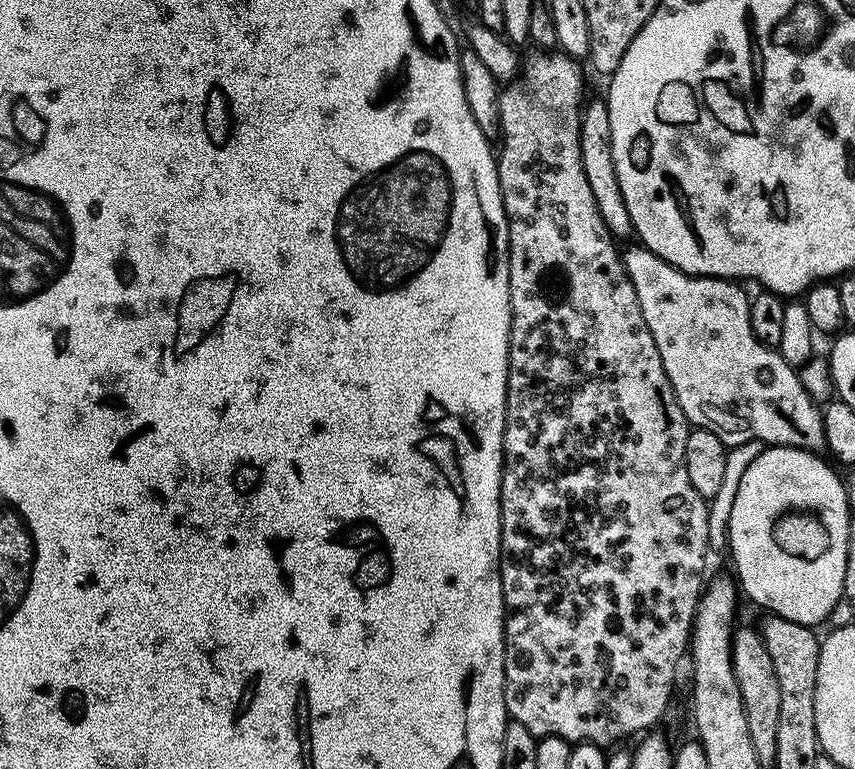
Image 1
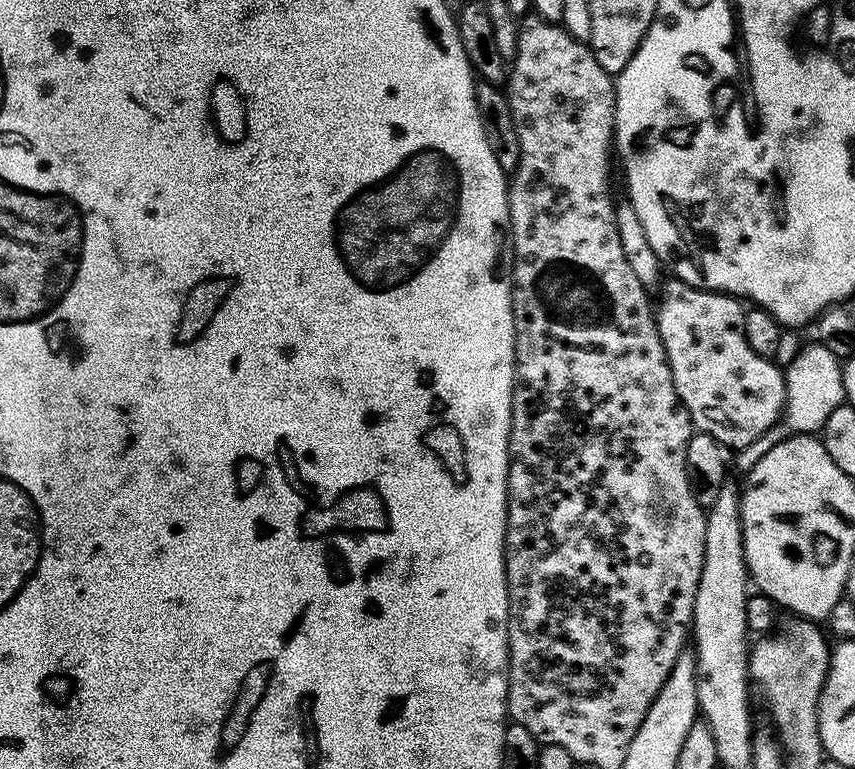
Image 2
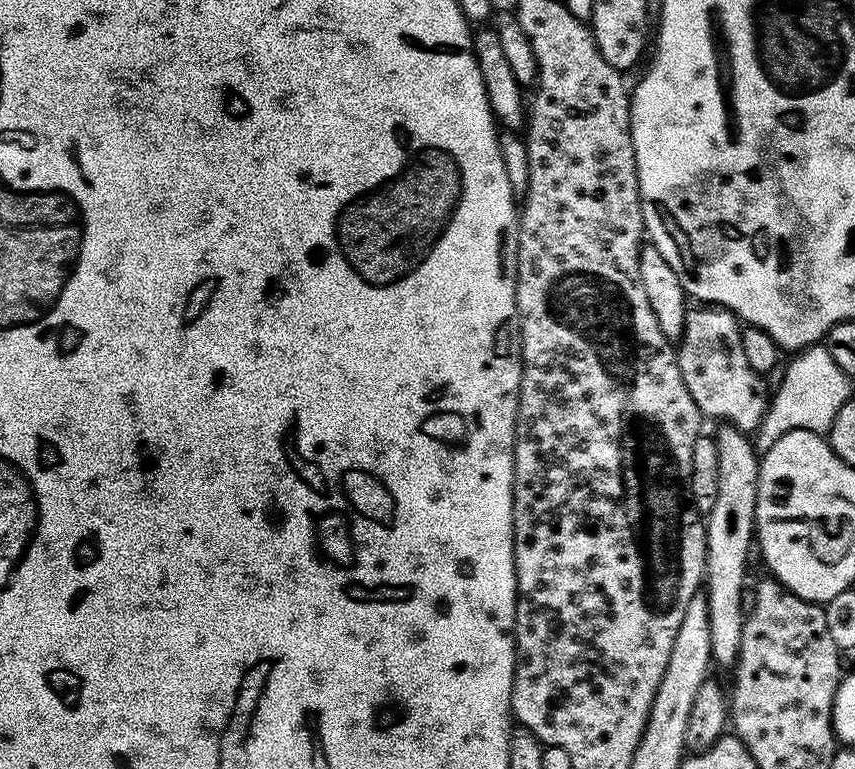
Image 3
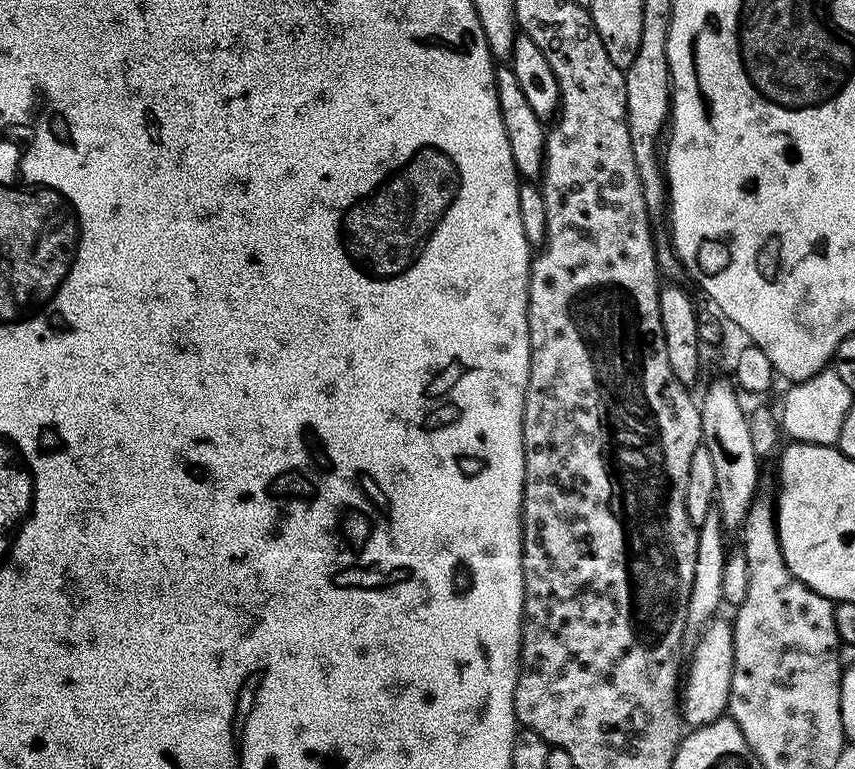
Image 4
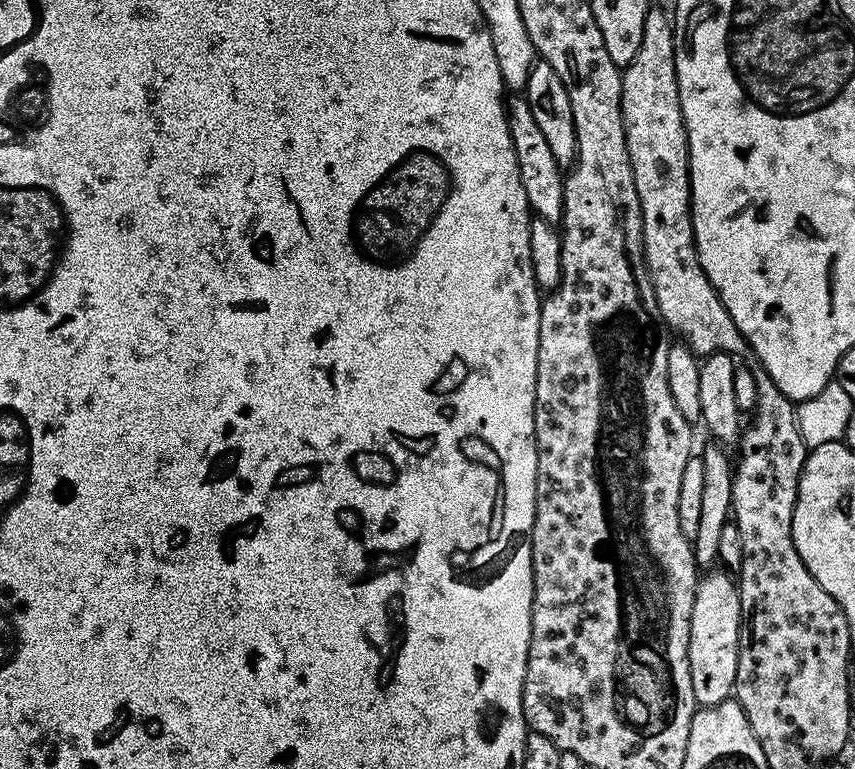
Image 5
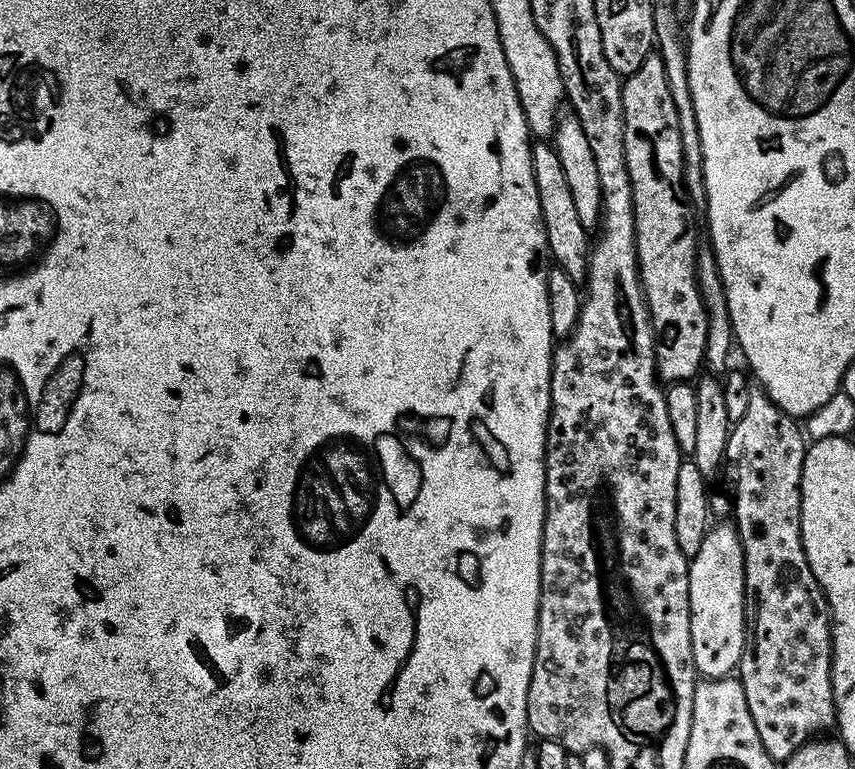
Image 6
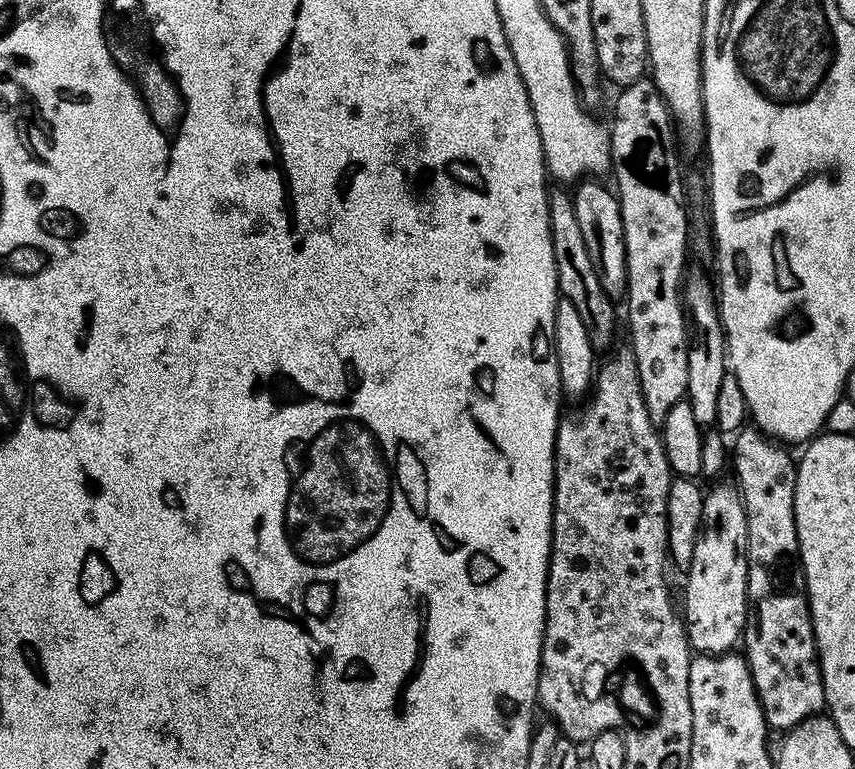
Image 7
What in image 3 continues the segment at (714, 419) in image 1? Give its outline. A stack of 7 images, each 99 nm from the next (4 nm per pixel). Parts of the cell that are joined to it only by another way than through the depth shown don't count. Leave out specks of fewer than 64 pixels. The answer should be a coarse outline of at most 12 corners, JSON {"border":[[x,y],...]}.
{"border":[[719,306],[686,318],[676,361],[690,398],[745,434],[770,403]]}

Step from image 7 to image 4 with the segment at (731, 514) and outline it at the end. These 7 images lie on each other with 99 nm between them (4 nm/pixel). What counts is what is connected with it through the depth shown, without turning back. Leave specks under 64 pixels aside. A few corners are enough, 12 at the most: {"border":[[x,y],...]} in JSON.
{"border":[[713,618],[682,680],[682,720],[701,728],[727,713],[731,623]]}

